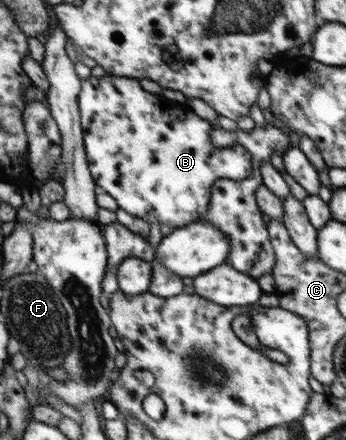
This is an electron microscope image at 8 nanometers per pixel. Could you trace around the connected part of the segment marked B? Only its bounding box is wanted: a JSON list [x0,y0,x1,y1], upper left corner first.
[78,74,252,228]

